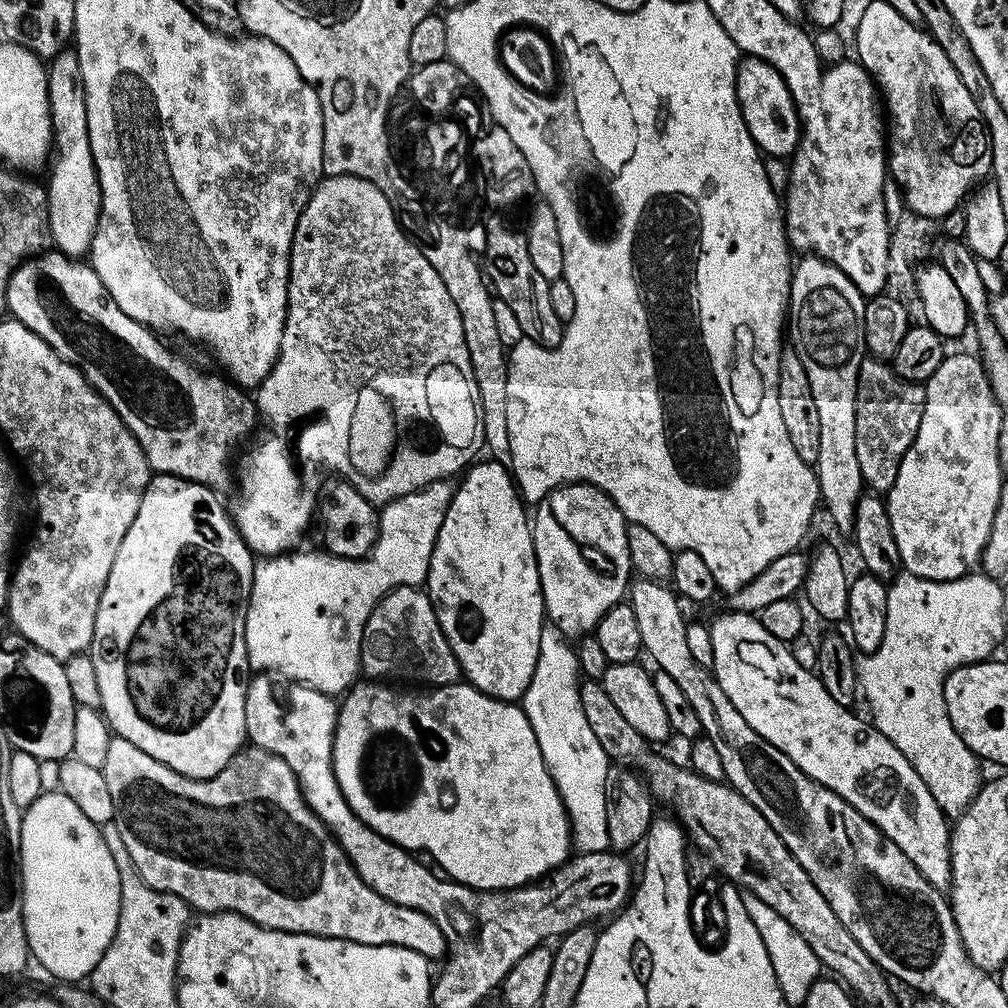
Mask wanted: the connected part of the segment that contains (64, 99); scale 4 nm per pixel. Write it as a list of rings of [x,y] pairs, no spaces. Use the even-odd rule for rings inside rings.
[[[61,54],[51,61],[48,73],[48,105],[52,115],[52,136],[54,162],[52,183],[46,186],[46,225],[59,251],[73,258],[83,257],[90,249],[92,236],[100,215],[100,184],[96,180],[96,166],[89,144],[88,119],[86,118],[86,98],[84,83],[80,80],[80,64],[75,55]]]

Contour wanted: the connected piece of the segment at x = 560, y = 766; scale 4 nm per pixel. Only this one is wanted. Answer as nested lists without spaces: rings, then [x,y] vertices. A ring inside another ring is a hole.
[[[545,623],[540,631],[540,649],[538,662],[534,666],[534,678],[530,678],[530,686],[526,686],[522,707],[534,730],[534,738],[538,738],[538,750],[542,750],[544,765],[568,812],[575,851],[606,852],[609,846],[604,778],[610,761],[598,738],[594,738],[590,722],[586,722],[586,710],[582,710],[580,697],[580,662],[576,659],[576,648],[567,644],[566,637],[557,630],[555,624]]]

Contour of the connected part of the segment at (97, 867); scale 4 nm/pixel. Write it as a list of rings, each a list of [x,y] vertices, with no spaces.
[[[45,790],[40,793],[36,801],[29,808],[23,809],[20,825],[22,826],[22,834],[20,835],[20,881],[22,882],[22,914],[24,915],[24,929],[26,930],[26,938],[28,939],[29,953],[49,972],[55,979],[60,982],[80,982],[91,977],[94,966],[98,966],[98,958],[102,958],[102,954],[106,954],[106,946],[110,946],[110,942],[116,933],[118,926],[118,914],[120,913],[120,875],[118,874],[118,866],[114,866],[114,858],[110,854],[106,842],[102,838],[100,829],[97,824],[90,822],[90,818],[86,818],[86,814],[82,814],[82,810],[78,810],[78,806],[74,806],[74,802],[65,792],[59,790]]]

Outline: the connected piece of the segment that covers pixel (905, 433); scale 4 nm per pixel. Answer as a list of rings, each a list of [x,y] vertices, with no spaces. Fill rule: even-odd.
[[[865,358],[860,364],[856,391],[858,466],[873,493],[886,494],[894,486],[902,458],[918,434],[925,402],[924,384],[904,380],[887,359]]]

